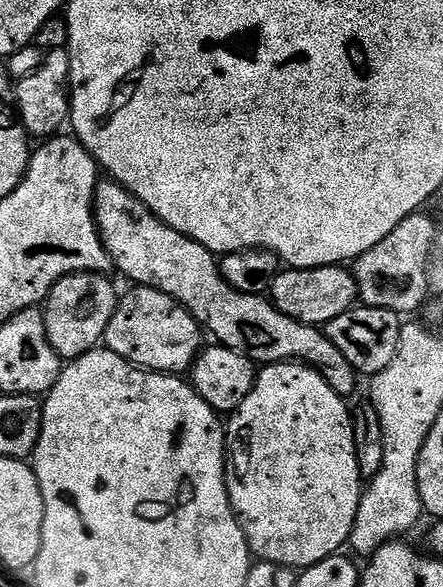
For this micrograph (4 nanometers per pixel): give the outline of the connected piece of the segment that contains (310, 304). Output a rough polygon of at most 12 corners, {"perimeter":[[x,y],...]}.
{"perimeter":[[341,265],[285,269],[271,302],[321,327],[358,302]]}

